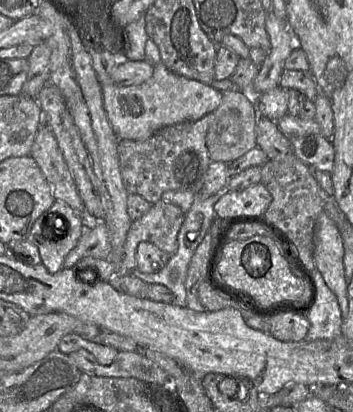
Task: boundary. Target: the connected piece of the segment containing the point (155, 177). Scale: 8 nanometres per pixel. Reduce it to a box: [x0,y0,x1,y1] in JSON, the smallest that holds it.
[119,112,213,204]

